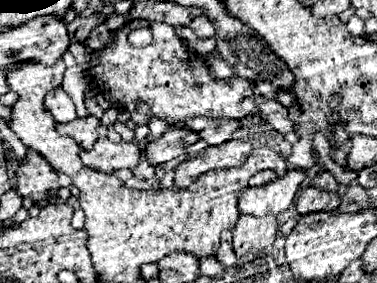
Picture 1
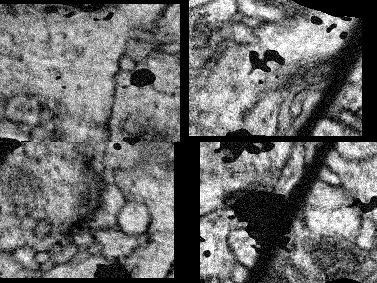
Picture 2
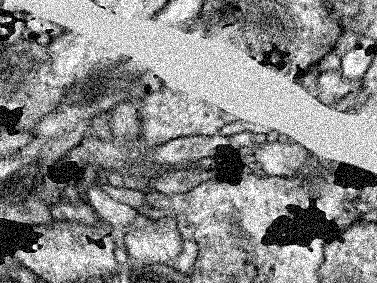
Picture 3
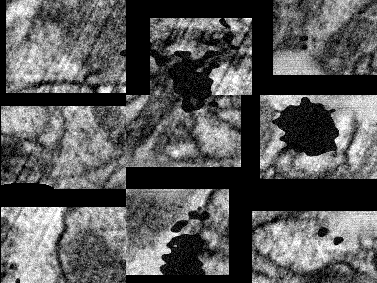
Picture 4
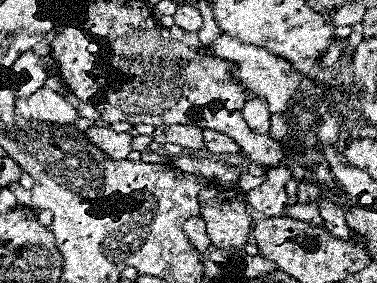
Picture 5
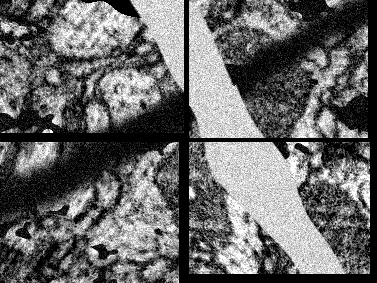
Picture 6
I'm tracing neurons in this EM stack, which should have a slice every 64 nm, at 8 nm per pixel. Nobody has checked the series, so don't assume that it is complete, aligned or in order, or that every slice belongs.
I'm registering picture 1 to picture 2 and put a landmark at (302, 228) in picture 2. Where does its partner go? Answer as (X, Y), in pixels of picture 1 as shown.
(279, 237)

